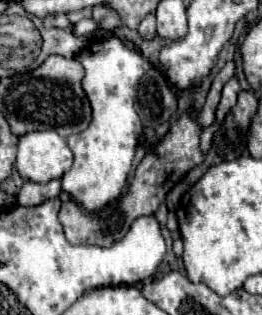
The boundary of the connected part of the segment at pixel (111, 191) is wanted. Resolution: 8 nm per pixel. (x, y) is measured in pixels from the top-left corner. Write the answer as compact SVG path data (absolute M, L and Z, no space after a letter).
M119 38L91 42L79 54L79 62L85 68L83 90L91 102L93 118L87 130L67 138L73 150L73 166L62 176L62 191L83 205L90 213L97 213L109 202L117 201L127 188L127 179L132 172L135 148L143 130L134 104L141 76L151 68L145 56L127 48Z

